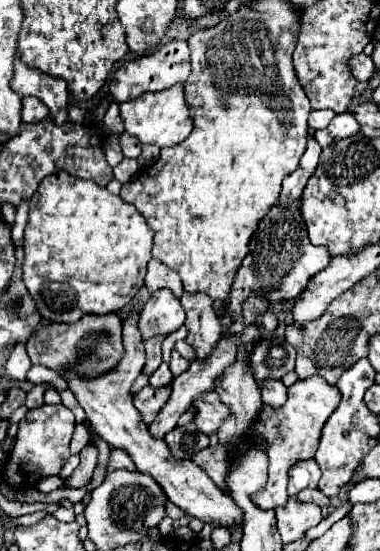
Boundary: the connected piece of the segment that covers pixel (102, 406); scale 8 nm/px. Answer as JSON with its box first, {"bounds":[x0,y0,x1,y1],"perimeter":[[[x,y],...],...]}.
{"bounds":[63,314,243,528],"perimeter":[[[131,314],[125,324],[123,324],[123,358],[119,364],[111,370],[105,372],[103,376],[97,376],[97,380],[87,380],[81,376],[75,376],[73,372],[65,372],[63,380],[67,382],[67,388],[75,394],[79,406],[83,406],[87,414],[87,422],[91,428],[109,444],[115,448],[125,450],[131,460],[135,462],[139,472],[147,472],[149,476],[155,478],[155,482],[167,492],[167,498],[181,508],[187,516],[197,518],[205,524],[211,524],[215,528],[233,528],[233,526],[243,526],[243,512],[241,508],[231,500],[229,494],[225,494],[209,476],[203,472],[199,466],[195,466],[191,460],[177,460],[169,452],[169,446],[165,440],[157,440],[149,434],[147,424],[141,422],[139,412],[133,406],[133,396],[129,394],[131,384],[135,378],[141,374],[141,368],[145,364],[145,350],[143,350],[143,338],[141,332],[137,330],[137,314]]]}

